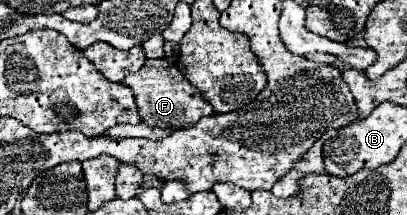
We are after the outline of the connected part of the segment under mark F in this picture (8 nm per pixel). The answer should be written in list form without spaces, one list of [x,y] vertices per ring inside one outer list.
[[[164,59],[146,61],[140,71],[136,71],[134,75],[128,75],[128,79],[124,79],[122,83],[132,89],[136,107],[138,107],[138,115],[140,115],[142,123],[146,123],[150,127],[162,127],[162,129],[170,129],[170,131],[186,129],[186,127],[196,125],[202,117],[208,117],[214,113],[212,105],[208,101],[204,101],[202,95],[196,91],[196,87],[192,87],[184,79],[184,75],[178,71],[178,67]]]

